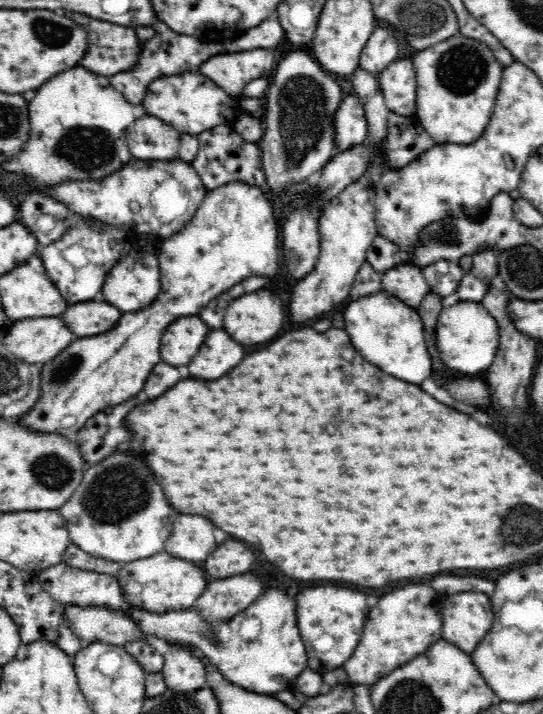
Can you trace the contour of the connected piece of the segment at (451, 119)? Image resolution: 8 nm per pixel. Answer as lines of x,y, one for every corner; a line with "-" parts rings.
457,34
418,52
412,62
417,80
415,115
428,134
438,144
478,140
492,116
504,70
490,48

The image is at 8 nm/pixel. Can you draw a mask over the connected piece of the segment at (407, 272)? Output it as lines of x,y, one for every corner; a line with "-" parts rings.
401,263
382,275
381,285
388,295
400,298
406,306
420,308
422,298
428,294
429,286
416,265

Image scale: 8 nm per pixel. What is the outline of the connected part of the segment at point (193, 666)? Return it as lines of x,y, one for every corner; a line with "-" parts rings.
170,645
163,657
165,661
161,673
167,689
192,693
207,687
205,666
184,646

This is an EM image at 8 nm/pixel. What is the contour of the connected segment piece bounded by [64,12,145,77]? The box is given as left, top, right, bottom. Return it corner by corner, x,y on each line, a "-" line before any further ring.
78,12
64,13
86,29
88,46
84,56
79,60
82,67
90,69
96,74
110,77
118,74
118,72
128,72
138,64
138,54
145,43
138,39
134,27
101,21

